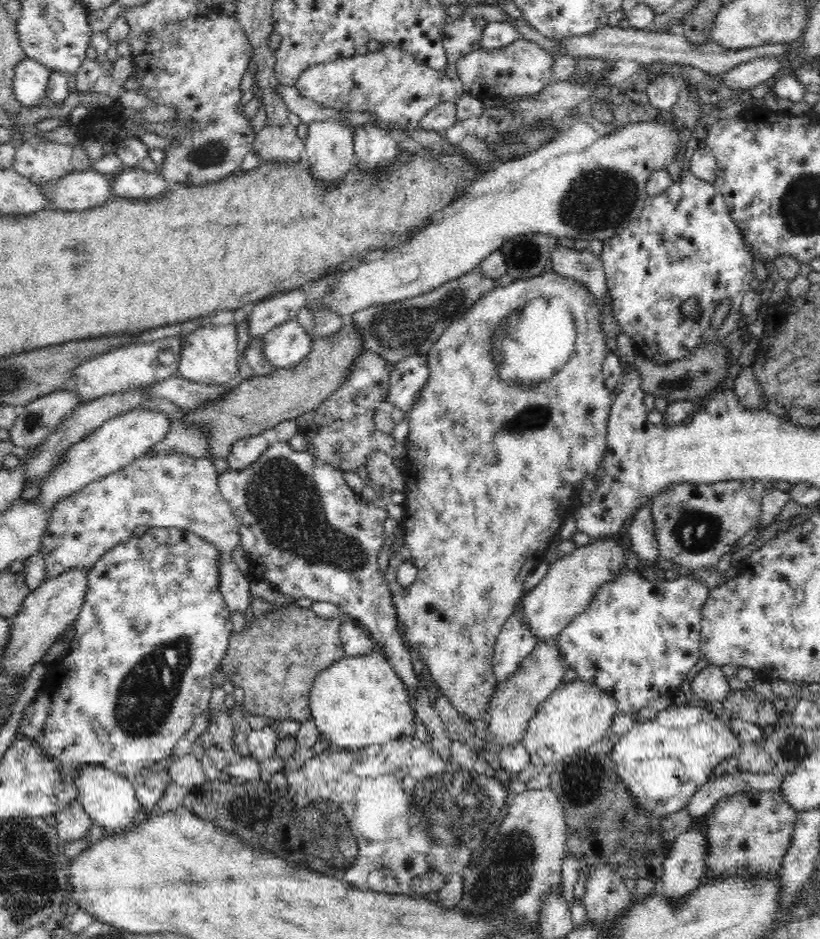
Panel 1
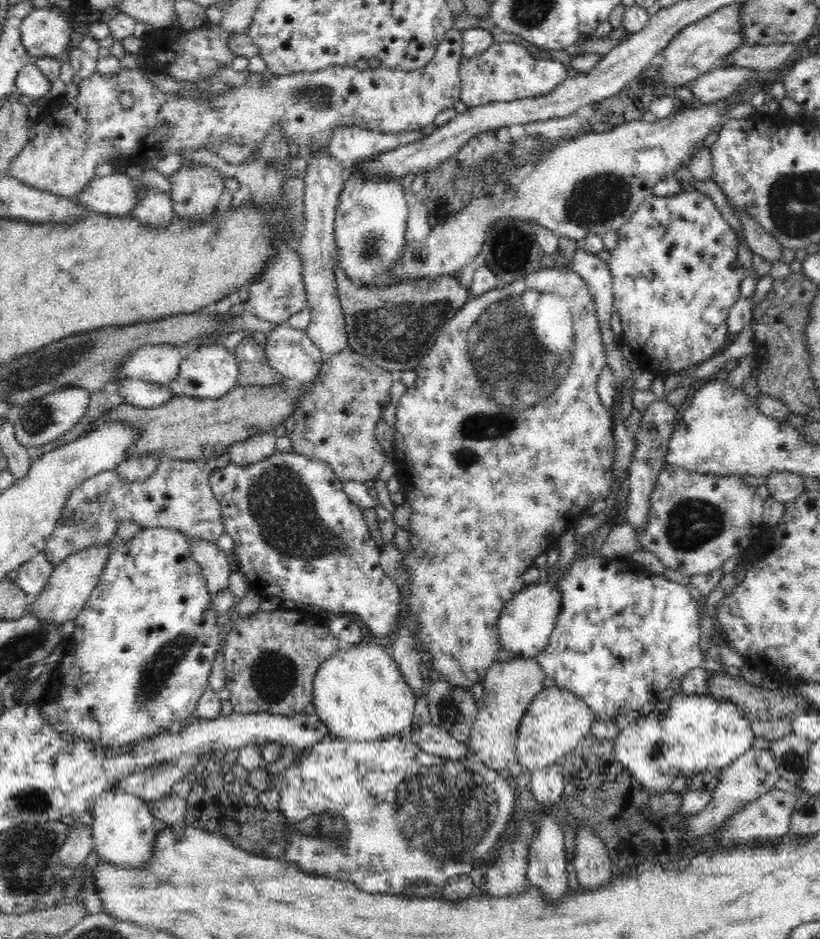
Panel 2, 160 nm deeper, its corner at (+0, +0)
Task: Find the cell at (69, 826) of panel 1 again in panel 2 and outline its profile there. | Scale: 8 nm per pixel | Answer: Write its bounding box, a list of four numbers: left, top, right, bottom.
[59,823,93,869]

